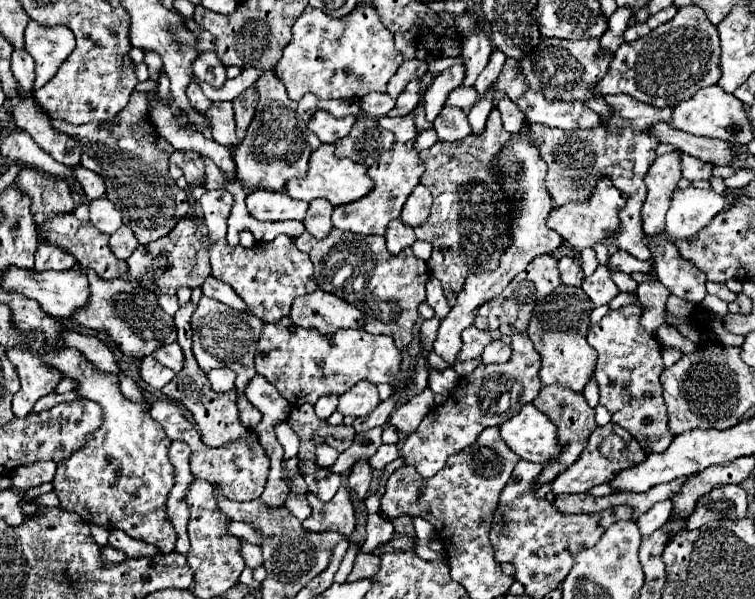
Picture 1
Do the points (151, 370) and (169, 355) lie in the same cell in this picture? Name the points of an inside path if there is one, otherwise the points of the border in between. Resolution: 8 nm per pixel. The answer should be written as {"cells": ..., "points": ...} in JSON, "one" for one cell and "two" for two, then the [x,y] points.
{"cells":"two","points":[[151,356],[153,357],[153,359],[155,359],[155,361],[161,363],[161,365],[169,367],[169,369],[173,369],[173,371],[176,372]]}

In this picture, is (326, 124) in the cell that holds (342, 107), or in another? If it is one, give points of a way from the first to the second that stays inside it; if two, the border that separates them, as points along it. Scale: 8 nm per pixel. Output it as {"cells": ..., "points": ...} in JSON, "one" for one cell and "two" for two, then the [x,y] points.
{"cells":"two","points":[[320,110],[329,112],[331,115],[334,115],[339,119],[348,117],[349,115],[355,116],[356,118]]}

